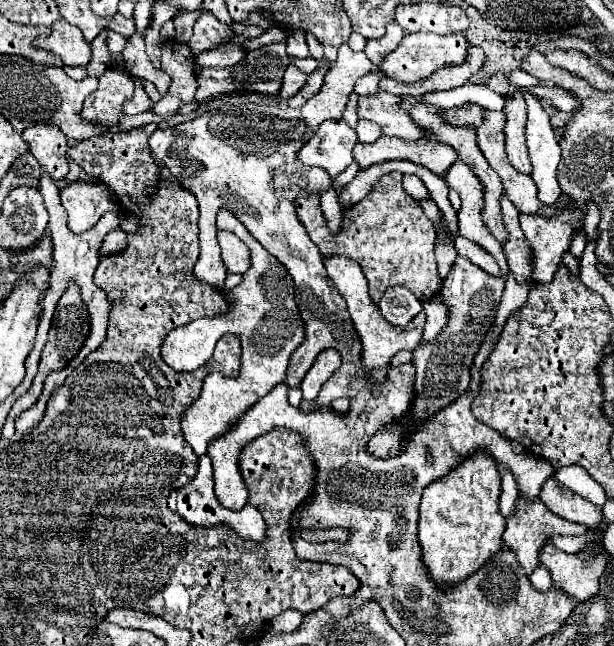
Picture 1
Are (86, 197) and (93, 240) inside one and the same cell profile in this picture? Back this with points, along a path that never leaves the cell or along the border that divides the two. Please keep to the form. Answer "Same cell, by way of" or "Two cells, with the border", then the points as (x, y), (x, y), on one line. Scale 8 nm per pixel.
Two cells, with the border (60, 190), (60, 201), (68, 214), (68, 227), (77, 234), (89, 231), (107, 212), (119, 212)

